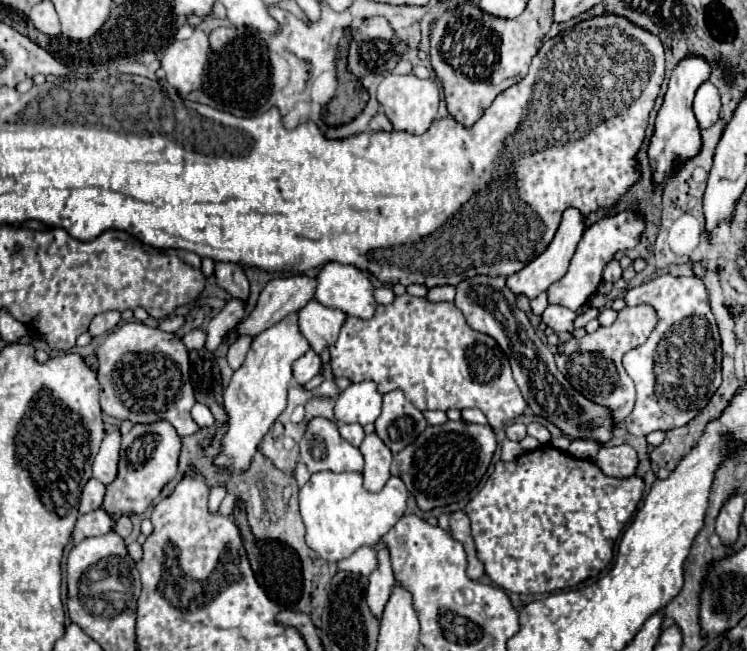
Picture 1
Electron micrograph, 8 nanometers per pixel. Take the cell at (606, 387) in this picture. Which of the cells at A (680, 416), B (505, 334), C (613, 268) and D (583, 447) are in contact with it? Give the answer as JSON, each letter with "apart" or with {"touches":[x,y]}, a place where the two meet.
{"A":{"touches":[636,347]},"B":{"touches":[581,392]},"C":"apart","D":"apart"}

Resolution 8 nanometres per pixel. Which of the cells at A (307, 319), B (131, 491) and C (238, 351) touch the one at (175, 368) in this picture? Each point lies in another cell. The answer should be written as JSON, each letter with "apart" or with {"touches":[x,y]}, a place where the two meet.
{"A":"apart","B":{"touches":[160,419]},"C":"apart"}

